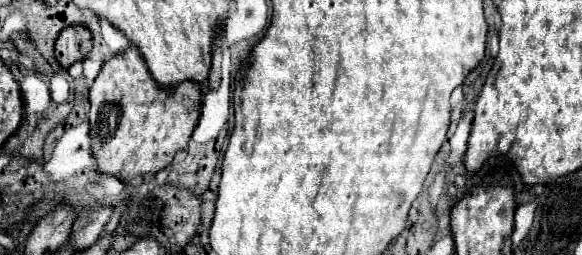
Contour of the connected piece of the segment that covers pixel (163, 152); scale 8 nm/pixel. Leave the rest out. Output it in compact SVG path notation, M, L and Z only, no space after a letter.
M130 45L122 53L116 53L102 65L98 77L90 87L88 119L90 119L92 149L94 157L98 159L98 171L110 173L120 179L132 179L144 173L158 173L160 169L170 165L174 155L182 151L192 137L192 131L200 117L202 97L204 89L196 81L182 81L172 87L160 87L150 75L142 53L134 45Z

